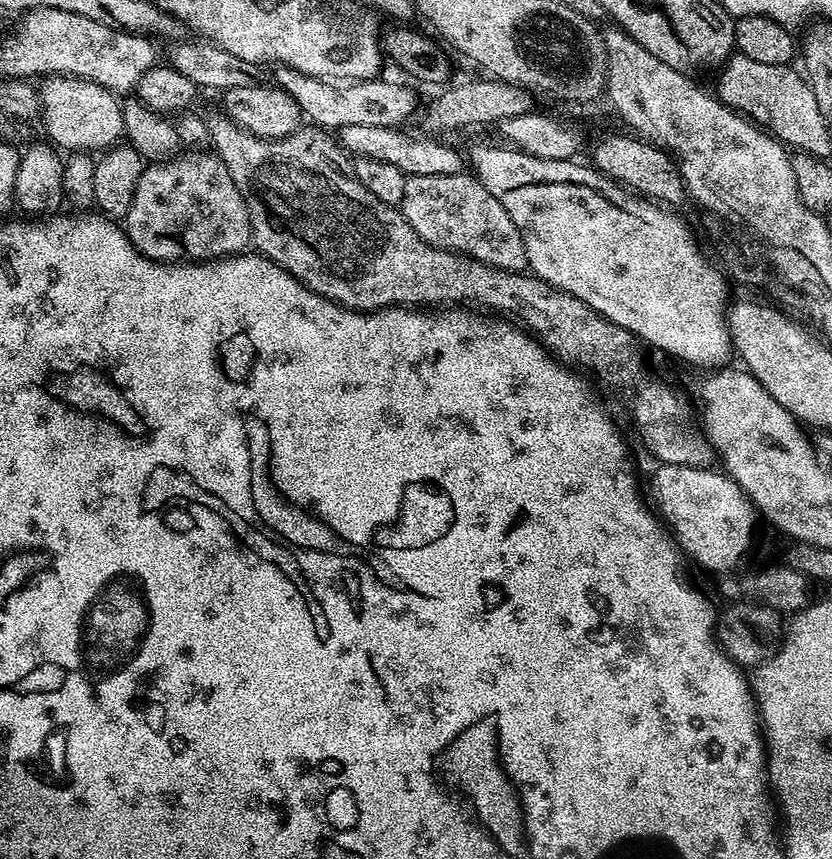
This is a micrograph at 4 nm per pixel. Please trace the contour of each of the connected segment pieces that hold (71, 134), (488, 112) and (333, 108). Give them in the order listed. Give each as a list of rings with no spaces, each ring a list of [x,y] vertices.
[[[56,74],[45,80],[48,81],[38,88],[40,115],[48,131],[47,139],[57,149],[96,154],[113,147],[119,141],[116,139],[124,136],[121,101],[107,88],[77,76]]]
[[[483,78],[472,80],[469,84],[460,84],[457,88],[439,94],[430,104],[428,110],[419,117],[419,131],[423,135],[445,135],[451,128],[466,128],[470,124],[499,125],[501,121],[526,115],[533,111],[533,93],[517,84],[508,84],[505,80]]]
[[[283,66],[275,69],[275,83],[294,98],[301,113],[308,116],[313,125],[324,130],[339,130],[346,126],[386,126],[398,128],[406,124],[412,115],[417,115],[416,92],[404,84],[392,80],[319,80],[310,74],[302,74],[293,68]]]

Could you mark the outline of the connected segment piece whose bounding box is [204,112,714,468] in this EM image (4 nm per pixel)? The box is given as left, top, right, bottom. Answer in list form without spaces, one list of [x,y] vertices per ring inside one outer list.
[[[222,112],[206,114],[204,119],[210,133],[211,147],[230,170],[230,178],[234,178],[234,186],[238,186],[248,207],[255,251],[285,268],[312,292],[357,312],[378,312],[393,306],[448,304],[444,306],[475,306],[492,314],[515,318],[520,327],[537,337],[561,364],[583,370],[593,377],[596,375],[600,379],[601,389],[604,387],[618,392],[632,411],[632,420],[636,423],[641,442],[648,447],[650,455],[657,456],[660,464],[713,467],[712,443],[705,438],[703,431],[698,430],[697,425],[696,428],[692,425],[692,408],[687,398],[664,380],[648,380],[648,372],[644,369],[645,349],[641,340],[630,334],[630,330],[599,316],[593,308],[586,306],[586,302],[574,298],[569,292],[552,288],[534,275],[503,272],[461,252],[448,252],[445,248],[430,246],[417,234],[414,226],[406,222],[399,207],[378,202],[378,198],[374,198],[374,194],[358,182],[355,171],[344,165],[345,157],[339,143],[333,137],[331,140],[328,137],[331,135],[319,127],[301,126],[280,140],[268,140],[252,135]]]

